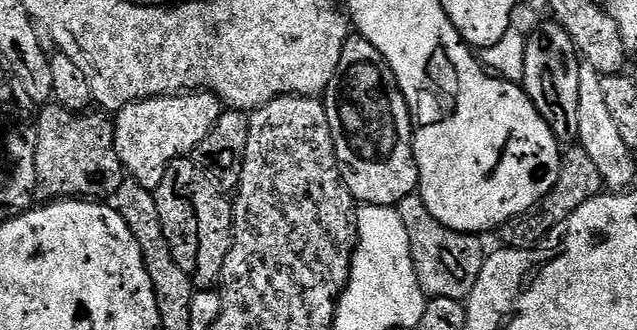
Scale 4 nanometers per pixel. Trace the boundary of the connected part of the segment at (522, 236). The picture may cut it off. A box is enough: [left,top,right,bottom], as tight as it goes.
[500,147,604,249]

